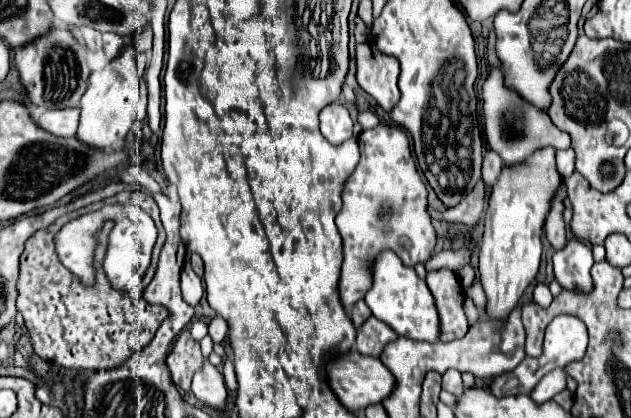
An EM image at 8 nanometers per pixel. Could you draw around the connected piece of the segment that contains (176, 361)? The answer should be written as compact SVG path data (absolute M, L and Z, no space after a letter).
M184 330L180 340L176 340L172 352L168 354L168 368L172 372L172 380L178 388L190 390L192 376L204 364L204 356L200 352L200 344L190 338L190 332Z

